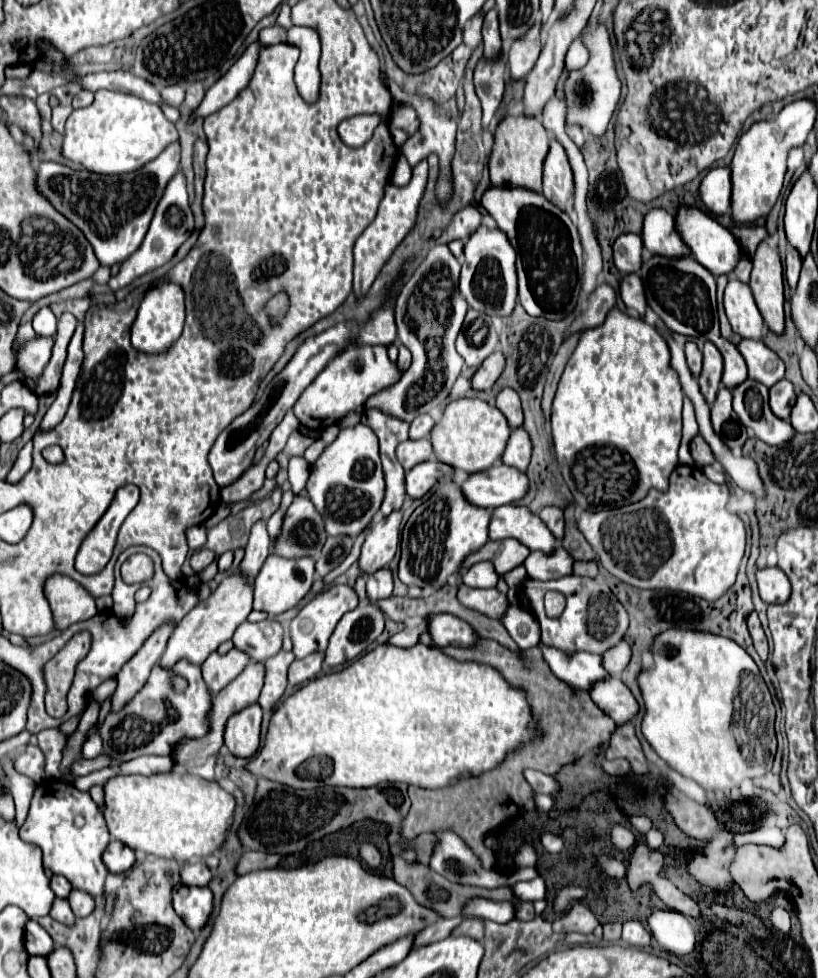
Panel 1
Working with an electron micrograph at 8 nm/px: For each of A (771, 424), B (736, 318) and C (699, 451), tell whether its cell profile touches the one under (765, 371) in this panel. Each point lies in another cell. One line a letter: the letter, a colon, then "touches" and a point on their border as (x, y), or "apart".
A: touches (759, 382)
B: touches (751, 338)
C: apart

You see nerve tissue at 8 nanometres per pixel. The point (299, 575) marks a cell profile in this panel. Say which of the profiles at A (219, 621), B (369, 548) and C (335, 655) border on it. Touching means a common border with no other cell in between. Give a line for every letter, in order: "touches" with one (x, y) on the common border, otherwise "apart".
A: touches (252, 595)
B: apart
C: apart

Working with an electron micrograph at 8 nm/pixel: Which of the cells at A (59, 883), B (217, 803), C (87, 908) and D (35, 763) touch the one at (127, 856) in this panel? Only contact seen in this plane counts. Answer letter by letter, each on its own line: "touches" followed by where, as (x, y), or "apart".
A: apart
B: touches (123, 843)
C: apart
D: apart

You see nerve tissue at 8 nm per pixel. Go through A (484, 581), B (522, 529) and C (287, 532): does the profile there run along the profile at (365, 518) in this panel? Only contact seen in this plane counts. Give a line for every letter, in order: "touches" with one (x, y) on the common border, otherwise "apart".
A: apart
B: apart
C: touches (318, 514)

